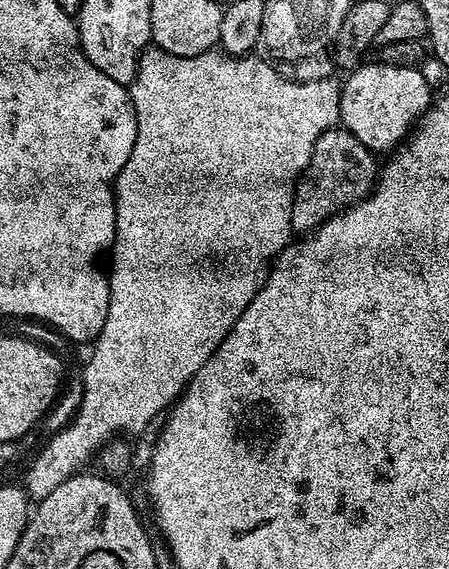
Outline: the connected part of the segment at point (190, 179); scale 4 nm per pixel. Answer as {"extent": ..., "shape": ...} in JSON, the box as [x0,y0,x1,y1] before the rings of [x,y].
{"extent":[22,45,340,501],"shape":[[[155,45],[144,48],[137,62],[137,75],[130,84],[132,113],[134,116],[134,134],[130,157],[124,159],[120,172],[116,174],[114,198],[116,200],[116,232],[112,238],[110,256],[112,271],[107,272],[108,312],[106,325],[100,327],[99,335],[91,344],[92,356],[84,367],[84,396],[80,399],[80,408],[76,411],[72,423],[68,423],[40,452],[36,460],[28,467],[28,476],[22,482],[23,490],[29,500],[39,501],[50,497],[54,489],[71,475],[77,474],[86,463],[111,440],[115,440],[119,431],[144,431],[148,422],[165,408],[176,402],[189,381],[210,361],[214,352],[220,350],[222,341],[236,327],[238,317],[246,313],[250,301],[262,289],[268,280],[268,272],[277,255],[288,246],[293,238],[292,202],[296,192],[296,180],[303,175],[314,149],[314,141],[322,137],[340,123],[340,88],[335,78],[304,79],[289,77],[283,70],[277,69],[267,58],[237,57],[227,53],[207,53],[198,56],[174,56]]]}

